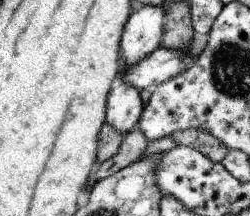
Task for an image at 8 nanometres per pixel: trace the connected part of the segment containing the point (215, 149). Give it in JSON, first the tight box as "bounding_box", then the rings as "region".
{"bounding_box":[169,129,229,163],"region":[[[187,129],[181,133],[173,133],[169,137],[172,137],[179,145],[198,149],[216,163],[221,163],[229,151],[218,138],[207,131]]]}

